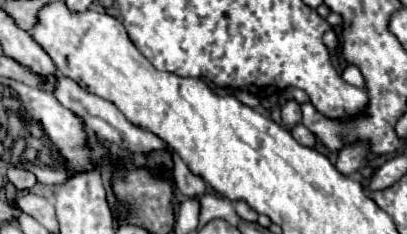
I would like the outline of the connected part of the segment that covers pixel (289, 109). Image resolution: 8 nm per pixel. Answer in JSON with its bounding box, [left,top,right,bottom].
[281,99,301,127]

